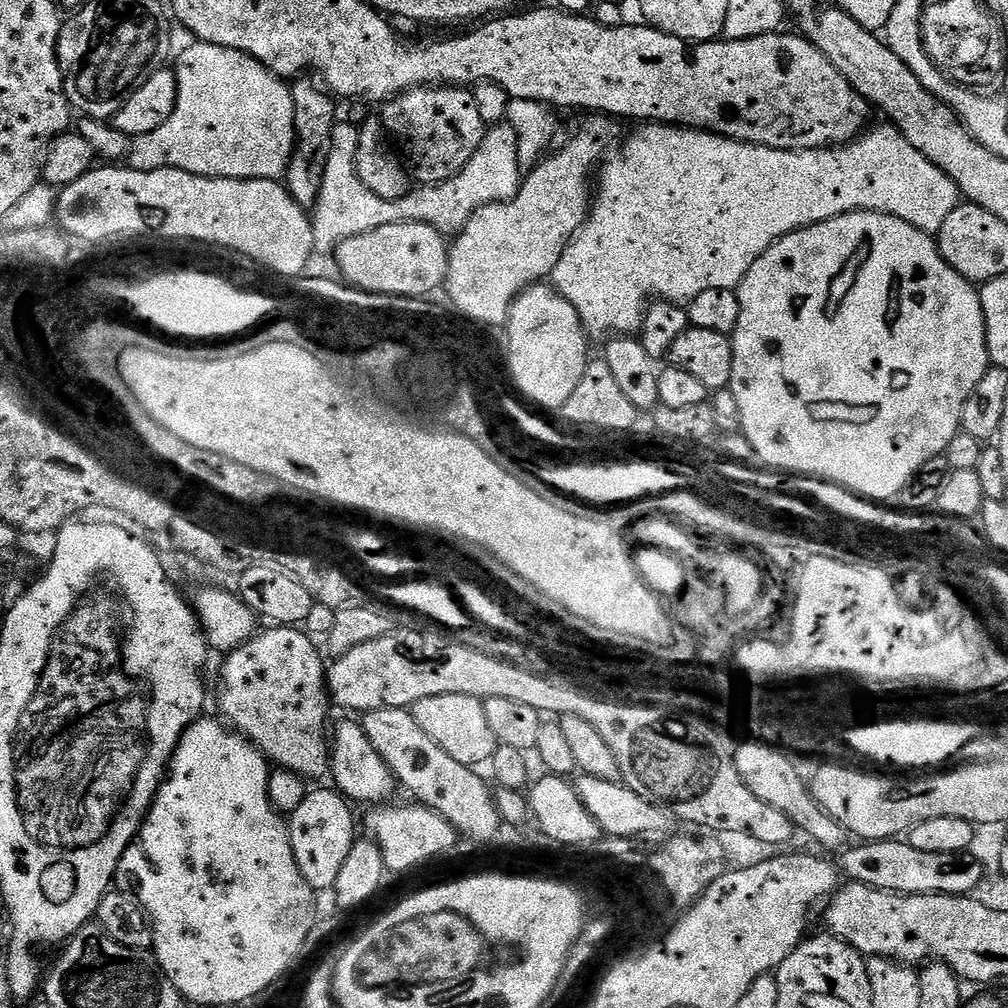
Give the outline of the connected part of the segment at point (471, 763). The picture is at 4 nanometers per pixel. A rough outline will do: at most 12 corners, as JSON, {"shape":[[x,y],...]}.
{"shape":[[422,698],[414,722],[462,766],[487,765],[498,742],[484,701]]}

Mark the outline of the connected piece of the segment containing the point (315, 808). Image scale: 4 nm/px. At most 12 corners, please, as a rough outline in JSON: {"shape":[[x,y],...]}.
{"shape":[[309,791],[287,821],[298,870],[335,889],[358,836],[339,791]]}

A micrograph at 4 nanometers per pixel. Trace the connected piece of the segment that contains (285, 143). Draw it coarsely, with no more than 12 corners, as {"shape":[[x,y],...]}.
{"shape":[[192,42],[178,98],[135,137],[134,170],[280,180],[291,87],[253,56]]}

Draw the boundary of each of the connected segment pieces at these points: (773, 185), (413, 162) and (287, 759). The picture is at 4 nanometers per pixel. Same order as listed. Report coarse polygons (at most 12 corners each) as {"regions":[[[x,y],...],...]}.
{"regions":[[[644,122],[550,277],[592,338],[847,212],[939,233],[888,122],[793,152]],[[464,86],[387,101],[385,130],[417,185],[458,175],[486,133]],[[296,626],[223,657],[219,715],[273,765],[330,772],[326,660]]]}

